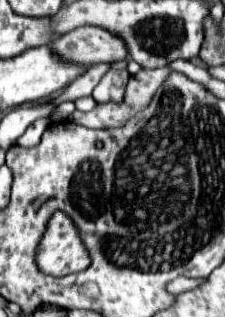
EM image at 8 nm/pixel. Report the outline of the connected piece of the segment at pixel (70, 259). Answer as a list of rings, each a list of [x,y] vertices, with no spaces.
[[[54,211],[36,251],[36,265],[48,275],[68,275],[90,267],[88,251],[76,223],[64,211]]]

